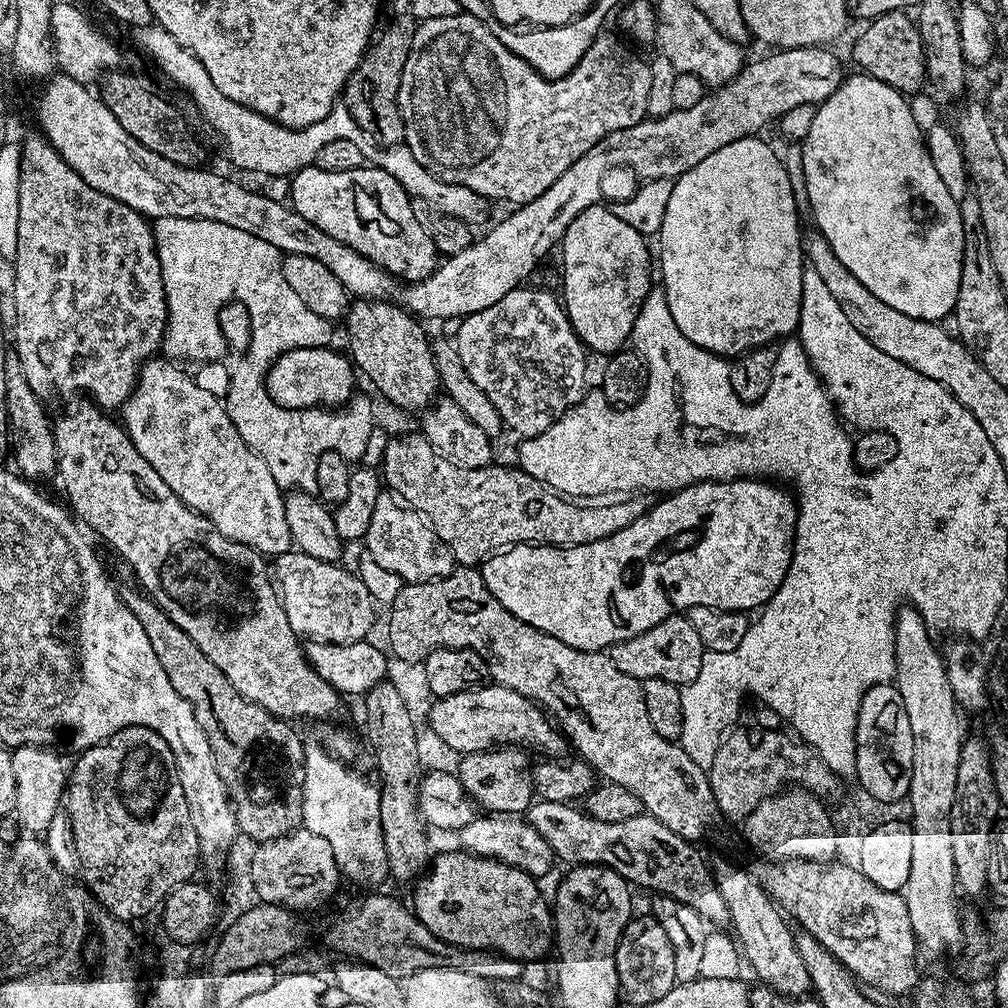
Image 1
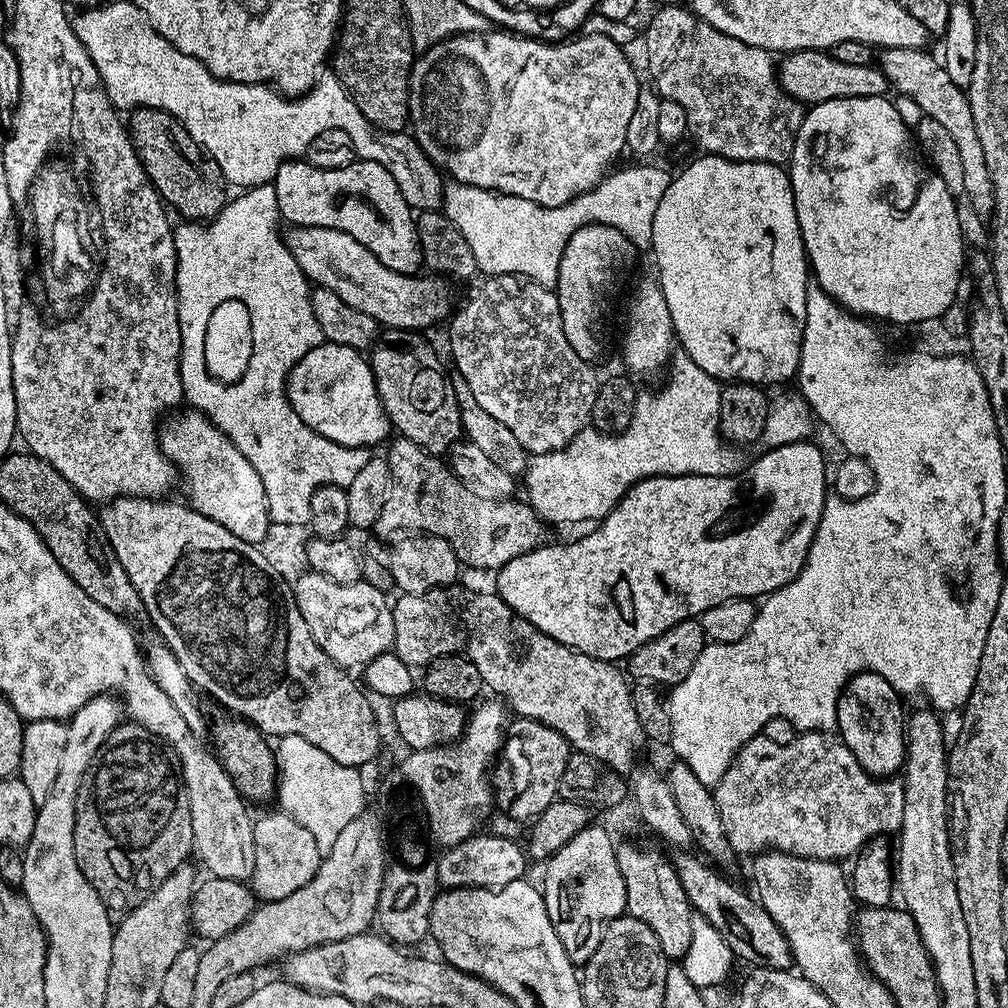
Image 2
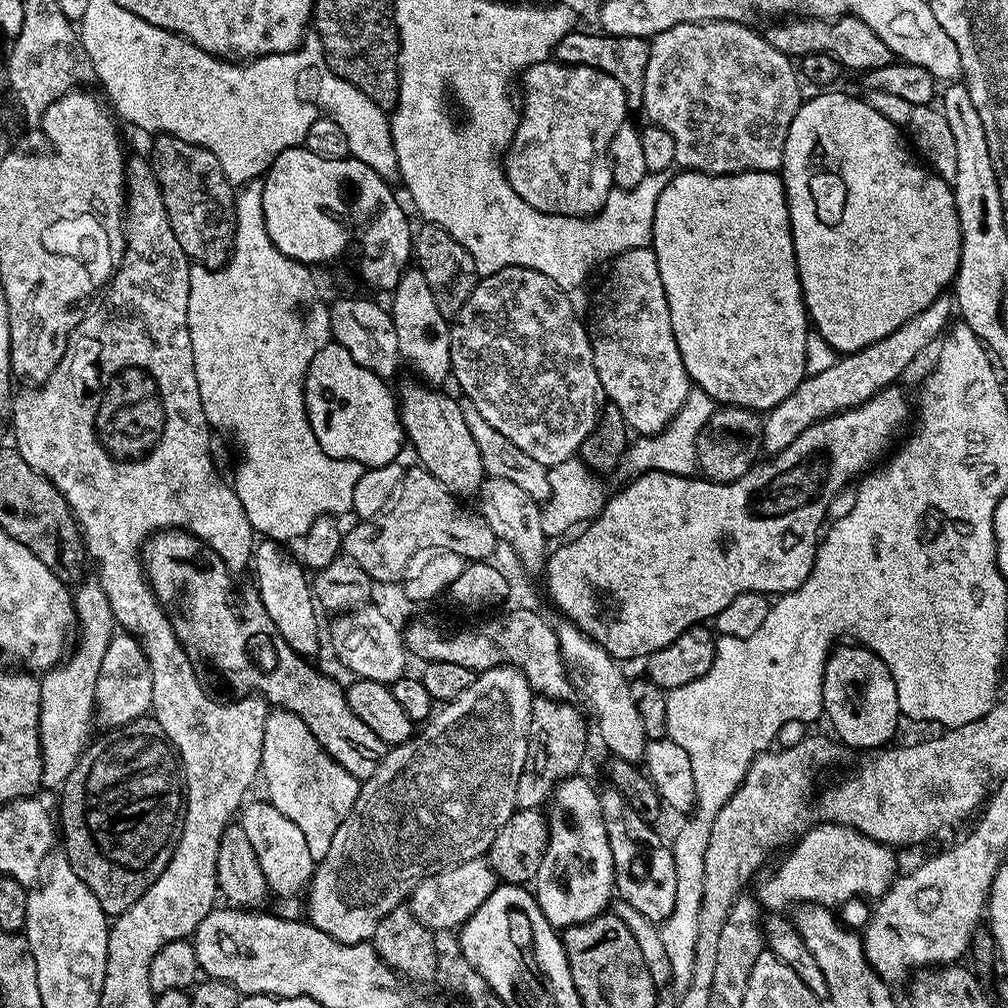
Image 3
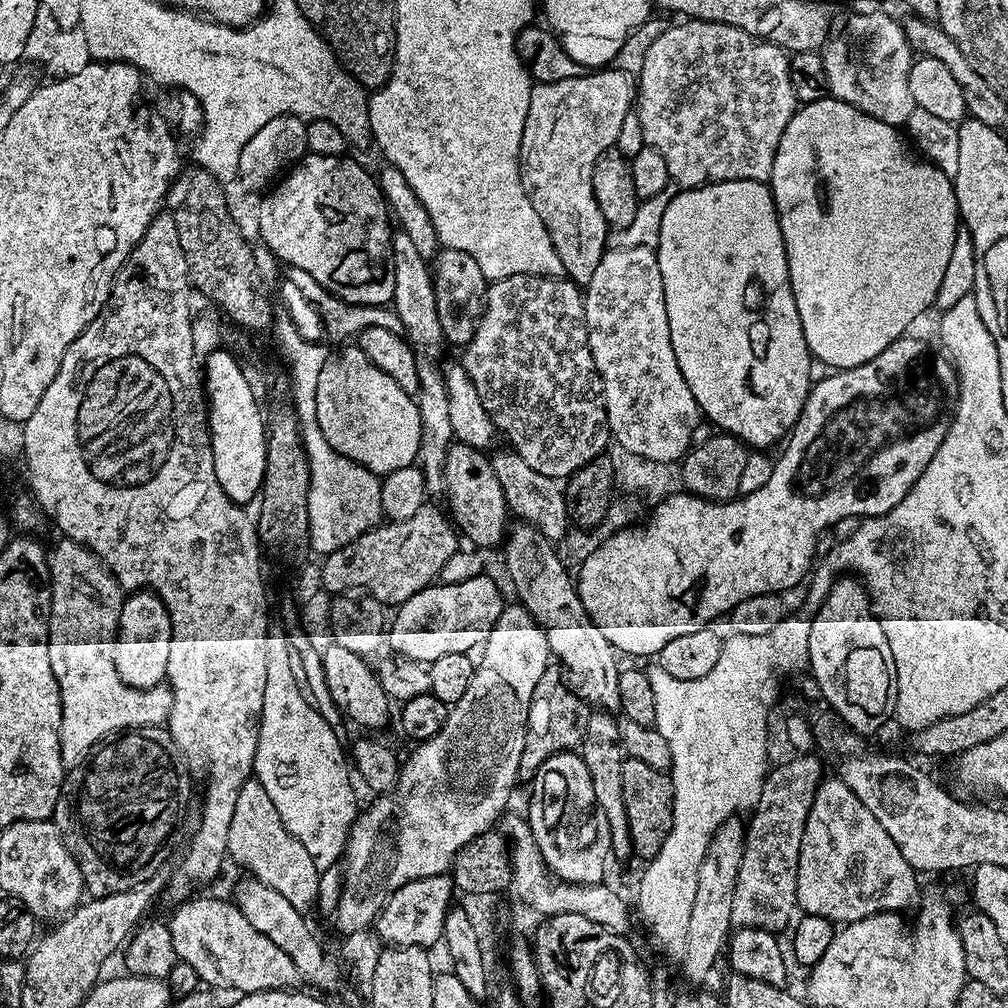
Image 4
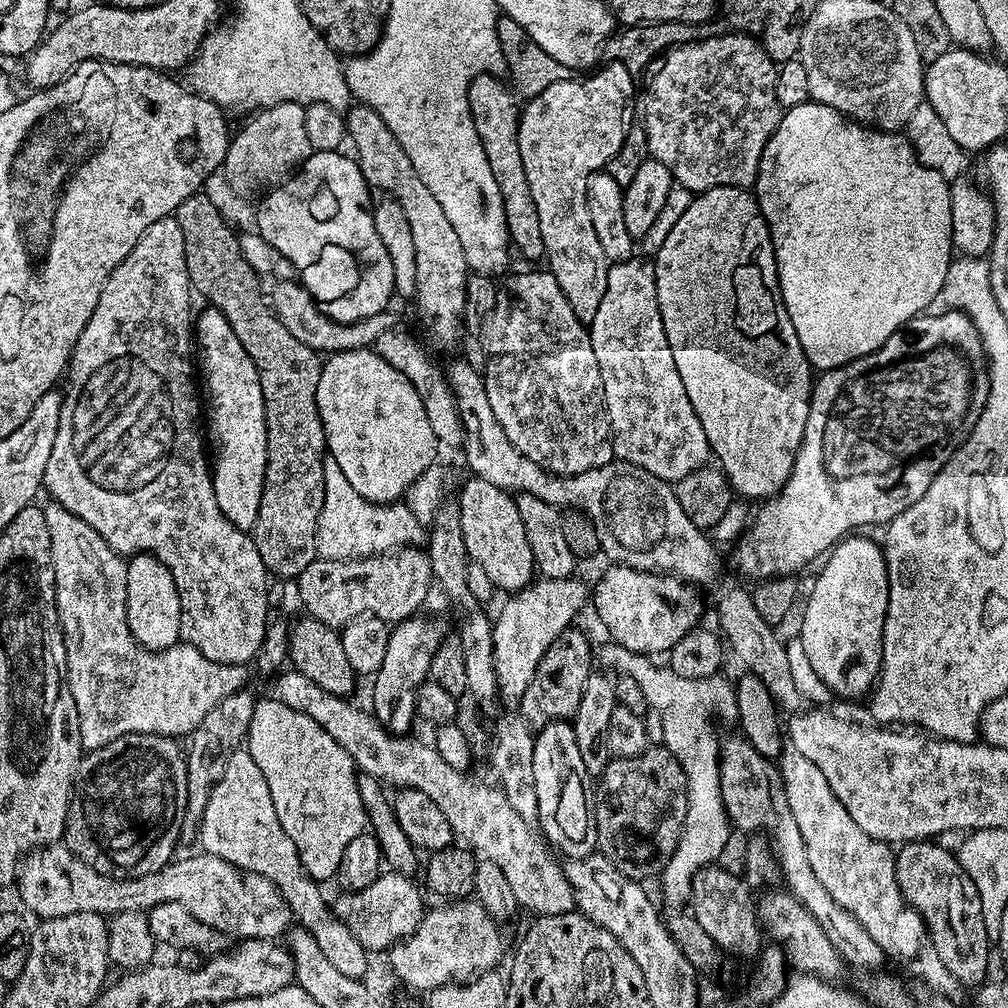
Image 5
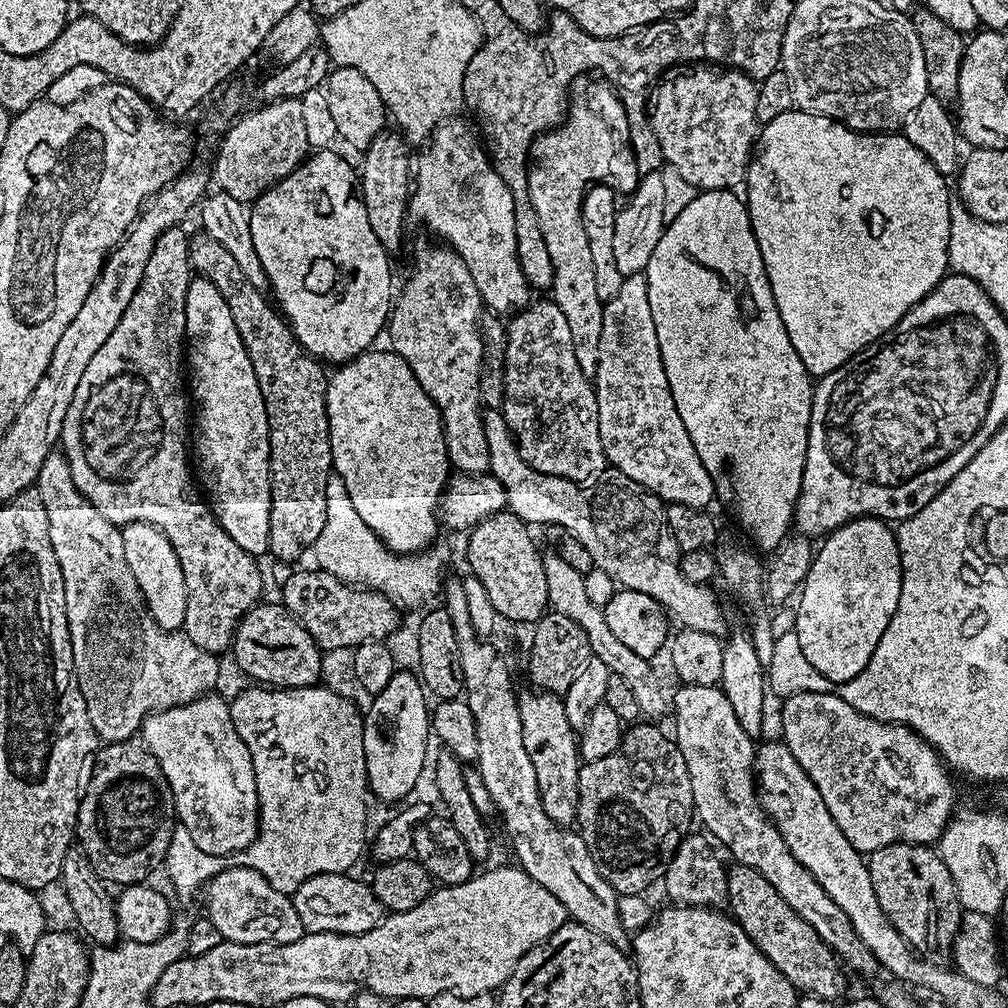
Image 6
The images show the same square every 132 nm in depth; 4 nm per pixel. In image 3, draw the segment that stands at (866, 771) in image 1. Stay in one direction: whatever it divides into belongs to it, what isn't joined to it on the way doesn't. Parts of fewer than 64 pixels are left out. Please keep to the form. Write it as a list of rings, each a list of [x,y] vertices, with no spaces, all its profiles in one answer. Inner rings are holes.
[[[855,642],[841,643],[829,652],[824,667],[822,698],[823,715],[826,720],[828,716],[841,745],[883,749],[891,741],[888,739],[895,734],[896,727],[902,723],[900,695],[886,662],[882,662],[882,658],[878,658],[878,654],[874,654],[869,648]]]

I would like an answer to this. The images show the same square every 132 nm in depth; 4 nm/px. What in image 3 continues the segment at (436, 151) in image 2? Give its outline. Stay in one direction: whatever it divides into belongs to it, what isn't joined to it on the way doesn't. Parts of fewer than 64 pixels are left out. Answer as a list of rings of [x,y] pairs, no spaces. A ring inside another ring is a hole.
[[[552,58],[543,60],[541,64],[534,64],[526,69],[522,74],[523,80],[522,115],[519,124],[516,126],[516,133],[512,141],[508,143],[508,150],[502,157],[504,173],[510,182],[510,186],[514,186],[514,194],[518,194],[518,198],[530,202],[530,206],[534,206],[534,210],[539,212],[549,212],[555,216],[595,216],[600,211],[600,207],[606,202],[608,193],[614,187],[612,183],[612,166],[608,162],[608,147],[616,131],[626,123],[627,116],[624,115],[628,112],[630,98],[624,93],[622,86],[618,86],[618,82],[614,82],[614,78],[610,78],[610,74],[587,68],[584,64],[565,64]]]

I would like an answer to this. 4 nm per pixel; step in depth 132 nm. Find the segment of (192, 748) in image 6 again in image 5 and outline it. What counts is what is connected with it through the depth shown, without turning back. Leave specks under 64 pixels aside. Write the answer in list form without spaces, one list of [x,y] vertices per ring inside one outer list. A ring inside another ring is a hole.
[[[247,750],[233,752],[226,762],[225,772],[214,786],[199,824],[199,842],[207,855],[222,858],[243,872],[253,872],[275,884],[292,911],[295,923],[318,942],[318,950],[326,954],[334,970],[355,980],[367,977],[369,953],[338,919],[329,901],[328,904],[324,901],[321,885],[305,872],[294,842],[290,842],[286,830],[282,830],[282,822],[278,822],[270,786],[266,786],[258,762],[254,762]]]

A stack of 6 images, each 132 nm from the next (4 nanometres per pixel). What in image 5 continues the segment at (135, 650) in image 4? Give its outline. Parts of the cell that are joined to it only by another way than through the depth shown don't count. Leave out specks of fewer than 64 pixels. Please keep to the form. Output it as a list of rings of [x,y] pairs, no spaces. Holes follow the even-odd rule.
[[[147,554],[131,557],[127,565],[126,618],[134,638],[152,652],[161,652],[174,646],[181,639],[182,606],[170,570],[166,570],[158,558]]]

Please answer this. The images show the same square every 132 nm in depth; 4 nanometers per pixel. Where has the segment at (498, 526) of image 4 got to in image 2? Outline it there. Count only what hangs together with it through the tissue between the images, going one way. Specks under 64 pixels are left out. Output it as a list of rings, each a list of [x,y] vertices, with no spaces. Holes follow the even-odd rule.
[[[404,330],[393,335],[389,344],[377,343],[370,352],[370,363],[378,398],[389,425],[403,439],[414,442],[433,454],[444,454],[461,439],[460,411],[449,377],[436,357],[436,352],[423,340],[423,335]]]

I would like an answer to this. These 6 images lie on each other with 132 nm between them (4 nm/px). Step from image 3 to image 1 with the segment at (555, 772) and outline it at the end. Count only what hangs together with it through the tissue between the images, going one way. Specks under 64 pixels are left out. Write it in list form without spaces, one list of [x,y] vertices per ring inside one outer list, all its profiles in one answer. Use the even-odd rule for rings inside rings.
[[[493,746],[487,752],[466,752],[459,757],[458,775],[464,783],[464,792],[476,803],[477,809],[488,814],[527,813],[528,807],[534,803],[532,773],[527,754],[529,753],[520,746]]]

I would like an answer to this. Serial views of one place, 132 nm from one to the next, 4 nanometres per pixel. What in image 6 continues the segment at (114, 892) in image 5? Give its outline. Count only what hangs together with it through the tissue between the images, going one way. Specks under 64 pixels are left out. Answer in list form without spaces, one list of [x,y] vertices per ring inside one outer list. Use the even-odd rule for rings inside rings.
[[[225,866],[222,871],[208,881],[202,889],[204,896],[204,908],[206,917],[217,927],[223,939],[230,944],[289,944],[298,942],[298,938],[306,935],[302,926],[302,918],[298,918],[298,910],[294,910],[292,897],[287,892],[274,890],[270,882],[262,874],[258,874],[252,868],[243,866]]]

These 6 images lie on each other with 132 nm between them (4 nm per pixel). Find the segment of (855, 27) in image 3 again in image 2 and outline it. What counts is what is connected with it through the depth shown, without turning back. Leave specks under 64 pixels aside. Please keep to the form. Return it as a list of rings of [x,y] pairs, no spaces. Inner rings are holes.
[[[885,48],[879,53],[878,67],[889,85],[897,88],[895,91],[899,95],[918,102],[925,117],[939,122],[949,132],[950,138],[954,138],[962,161],[963,199],[972,203],[972,208],[978,215],[991,217],[994,210],[994,186],[990,182],[990,170],[986,170],[986,156],[982,154],[982,141],[978,138],[978,126],[974,126],[974,114],[970,110],[967,91],[954,86],[943,63],[937,57],[935,60],[924,48]]]

